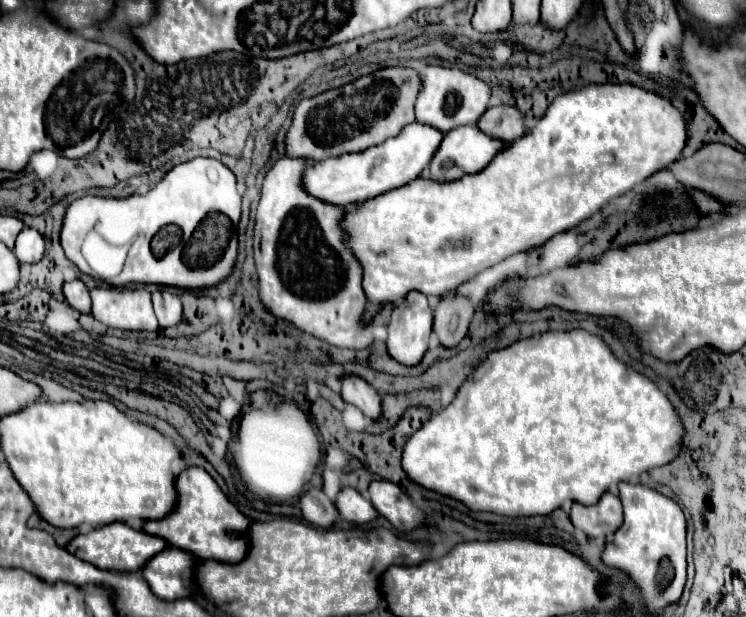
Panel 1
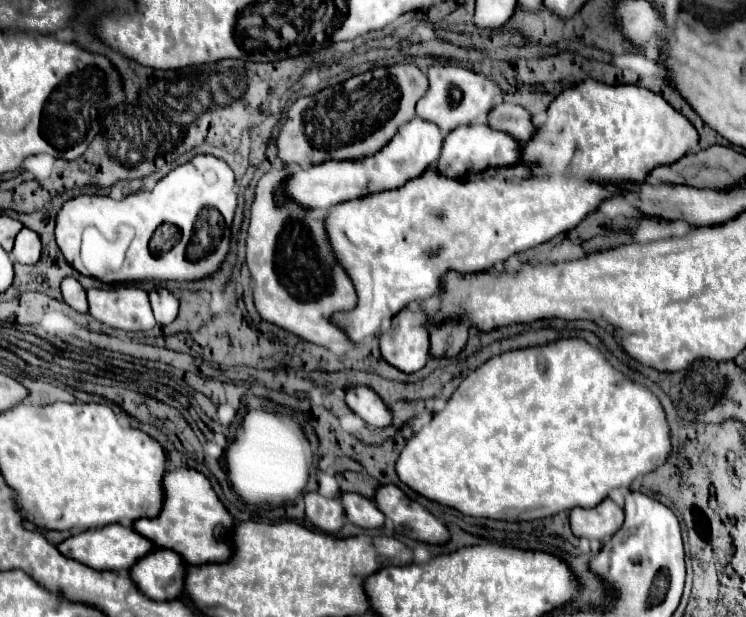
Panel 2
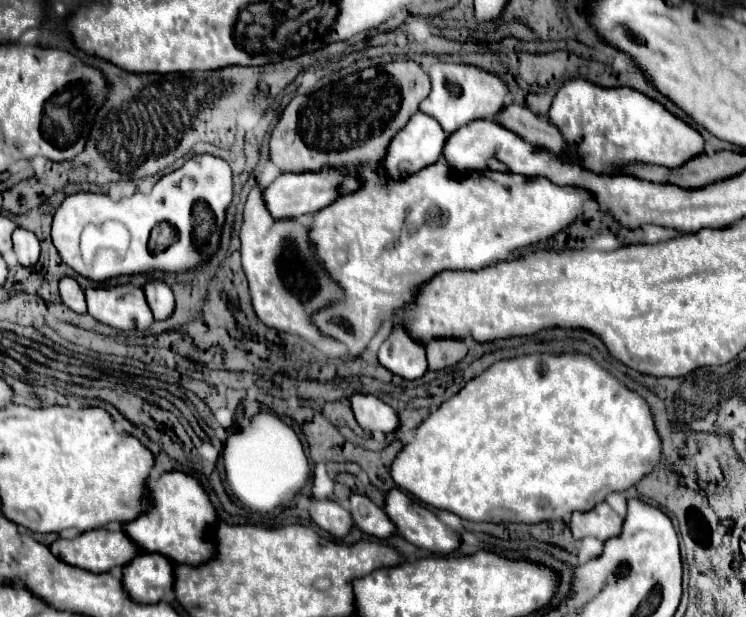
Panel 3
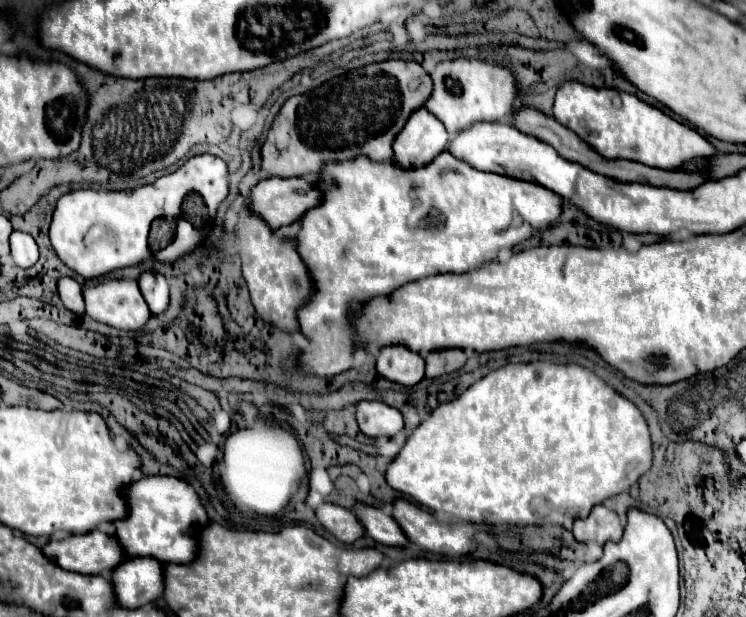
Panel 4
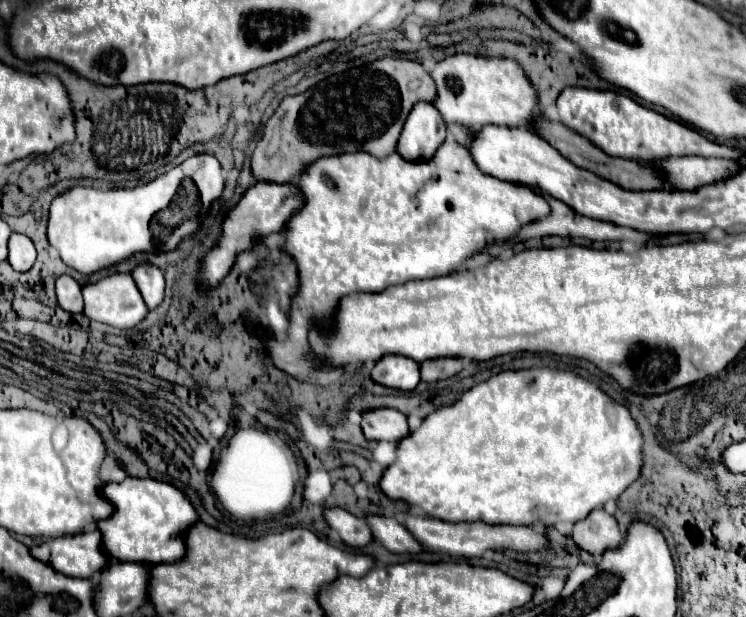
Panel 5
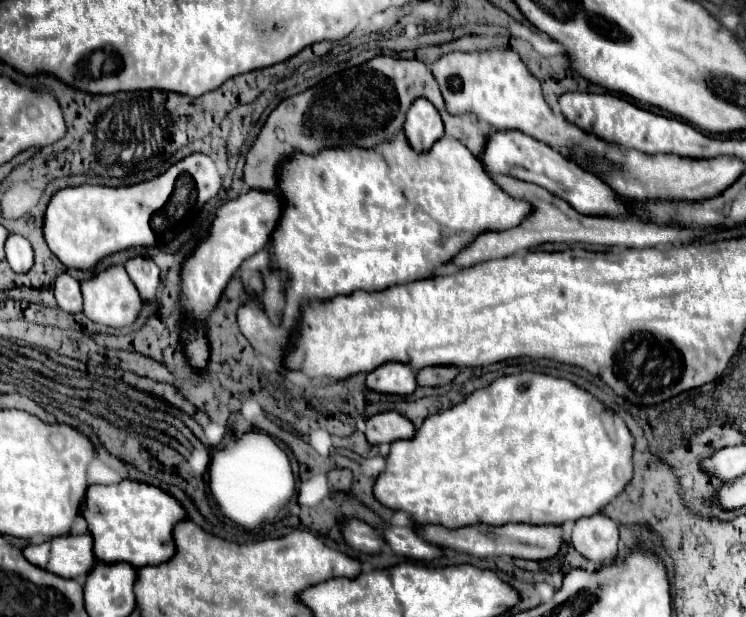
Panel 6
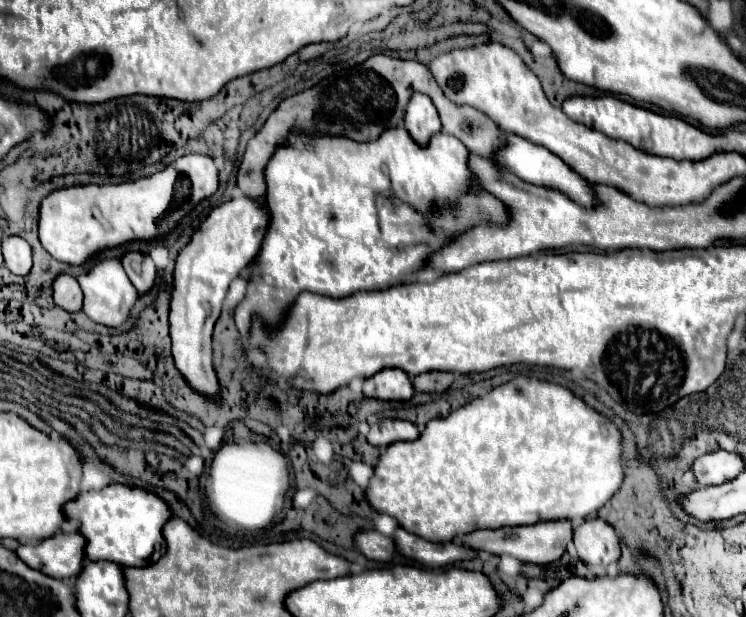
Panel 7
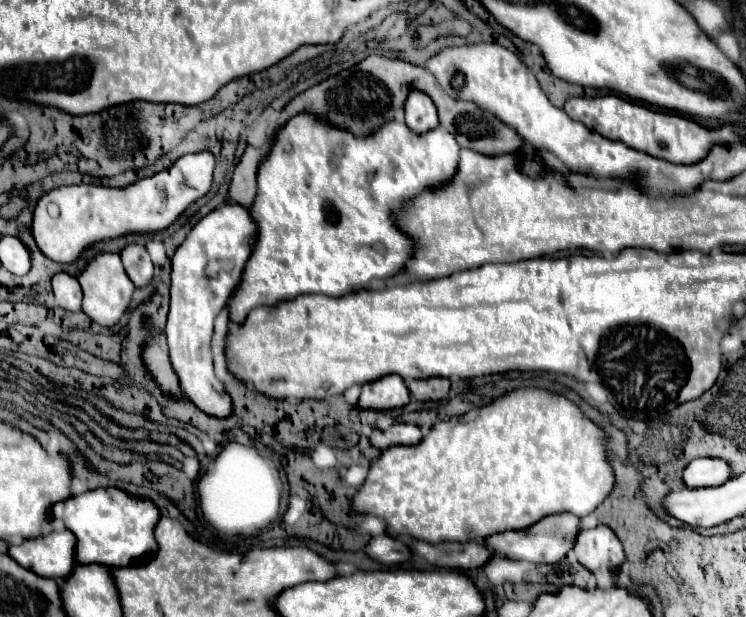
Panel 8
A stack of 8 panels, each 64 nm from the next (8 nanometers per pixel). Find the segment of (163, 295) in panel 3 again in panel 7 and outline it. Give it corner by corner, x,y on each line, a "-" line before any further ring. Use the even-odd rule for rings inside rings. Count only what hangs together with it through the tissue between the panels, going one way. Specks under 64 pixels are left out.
130,252
122,258
122,266
140,296
148,294
156,284
156,266
148,254

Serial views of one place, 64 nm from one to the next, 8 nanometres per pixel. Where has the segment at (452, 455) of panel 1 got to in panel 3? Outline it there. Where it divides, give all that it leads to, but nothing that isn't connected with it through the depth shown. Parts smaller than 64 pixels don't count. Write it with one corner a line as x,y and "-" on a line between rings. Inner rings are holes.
526,354
526,356
514,356
506,360
498,360
492,366
488,366
482,374
474,376
466,382
466,386
454,394
450,400
446,400
436,414
432,412
420,426
410,444
406,444
396,460
392,462
392,478
394,482
412,492
422,502
442,508
448,512
458,514
460,518
476,520
476,522
542,522
542,520
558,520
568,518
574,510
588,512
596,504
604,502
604,498
610,492
628,490
634,486
642,476
650,474
662,456
662,440
654,422
654,414
650,404
634,390
630,390
626,384
622,384
616,376
612,376
606,368
602,368
592,356
588,354

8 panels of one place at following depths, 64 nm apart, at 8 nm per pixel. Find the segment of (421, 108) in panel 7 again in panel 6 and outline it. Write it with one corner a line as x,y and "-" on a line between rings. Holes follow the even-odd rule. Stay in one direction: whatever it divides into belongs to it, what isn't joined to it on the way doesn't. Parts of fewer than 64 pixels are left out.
418,98
408,110
404,134
414,152
428,152
430,146
444,136
444,124
438,108
432,102

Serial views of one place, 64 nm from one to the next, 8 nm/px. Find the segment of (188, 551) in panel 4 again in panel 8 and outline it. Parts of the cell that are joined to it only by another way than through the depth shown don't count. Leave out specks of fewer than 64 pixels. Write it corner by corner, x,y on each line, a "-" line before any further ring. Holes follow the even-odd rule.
108,486
108,488
96,488
90,492
84,492
80,496
72,496
66,502
56,504
50,512
54,518
60,518
68,530
72,530
76,534
76,538
78,538
76,560
80,564
96,562
96,564
108,564
112,568
120,568
120,566
132,566
134,560
146,560
148,556
152,558
156,554
154,528
156,528
156,520
160,520
160,510
148,498
138,498
120,488

